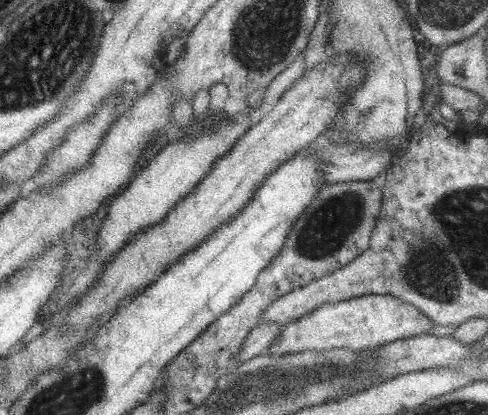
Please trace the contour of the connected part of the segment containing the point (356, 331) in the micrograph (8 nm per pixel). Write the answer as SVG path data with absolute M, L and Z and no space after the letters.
M390 295L351 296L349 300L321 304L319 308L313 308L296 321L282 325L264 354L281 356L306 350L321 352L333 348L348 348L358 352L397 339L423 335L431 323L433 322L419 309Z

